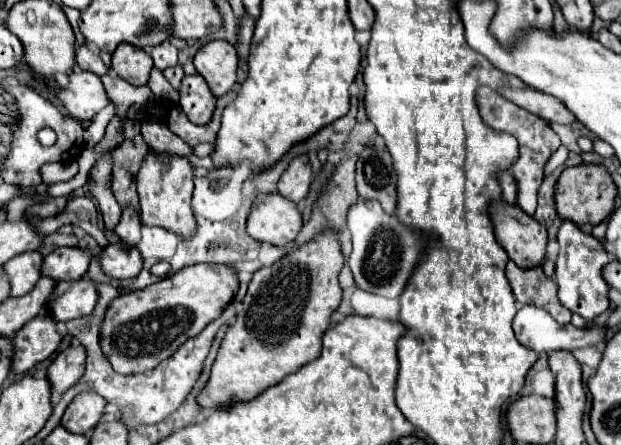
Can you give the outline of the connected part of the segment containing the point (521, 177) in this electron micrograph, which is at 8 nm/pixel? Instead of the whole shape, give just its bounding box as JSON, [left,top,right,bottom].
[477,87,561,215]

